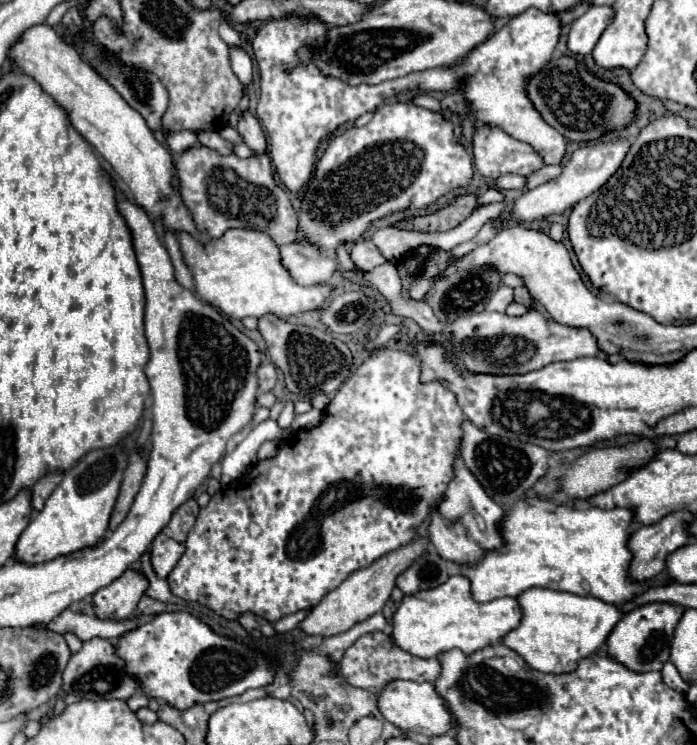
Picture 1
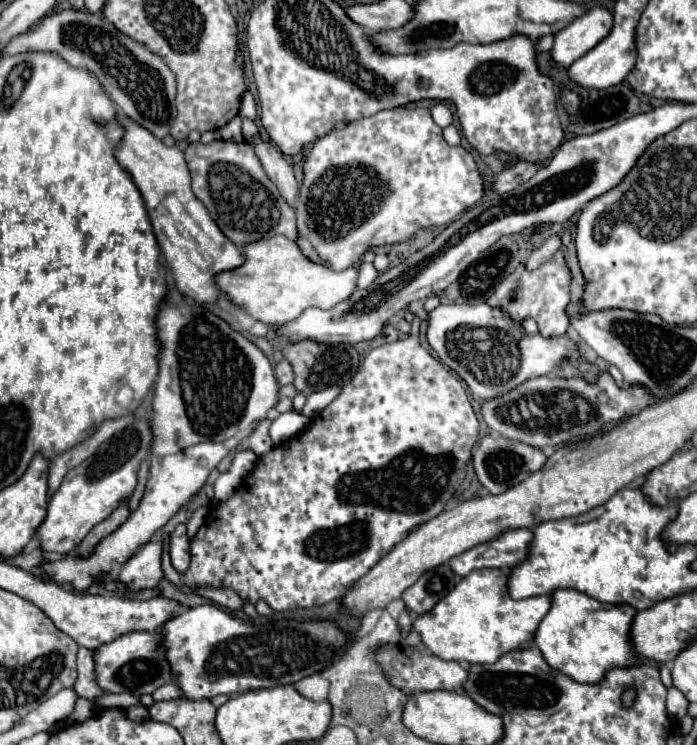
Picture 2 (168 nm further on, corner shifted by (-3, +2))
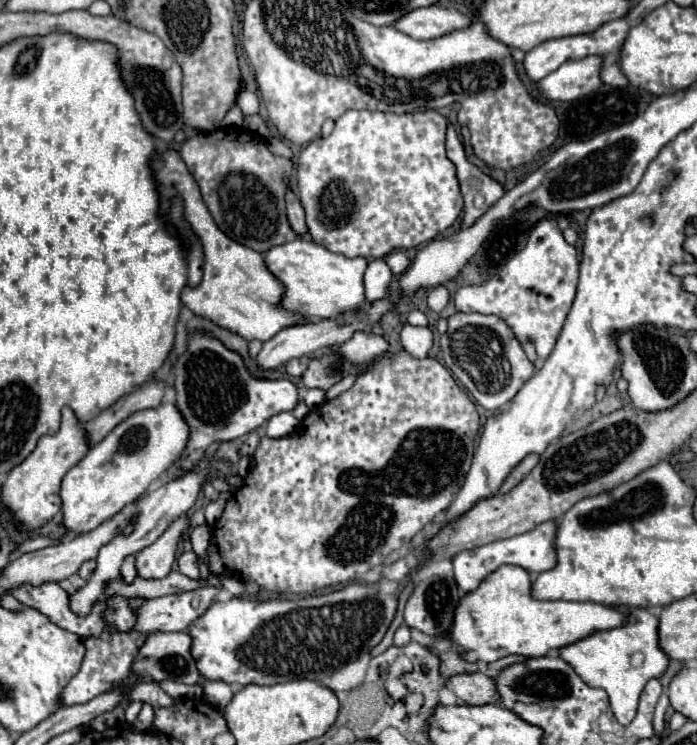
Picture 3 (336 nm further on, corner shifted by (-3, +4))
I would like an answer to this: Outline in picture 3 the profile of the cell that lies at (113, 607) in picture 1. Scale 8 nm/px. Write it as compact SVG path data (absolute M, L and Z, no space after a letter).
M185 516L177 518L151 546L143 548L135 556L137 576L141 578L165 578L171 572L177 542L187 530L189 520Z

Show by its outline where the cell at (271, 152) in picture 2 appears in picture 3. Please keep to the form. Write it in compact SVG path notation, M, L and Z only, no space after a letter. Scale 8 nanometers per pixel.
M289 188L285 194L285 202L287 202L287 216L289 216L289 224L297 234L305 234L307 226L305 226L305 212L303 206L297 198L297 194Z

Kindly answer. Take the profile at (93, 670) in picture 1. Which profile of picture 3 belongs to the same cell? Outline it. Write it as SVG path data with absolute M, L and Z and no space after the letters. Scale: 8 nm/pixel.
M151 632L145 636L143 646L139 648L139 656L131 664L131 674L139 676L139 682L163 682L175 680L183 684L195 684L201 680L195 660L189 654L191 638L187 632Z

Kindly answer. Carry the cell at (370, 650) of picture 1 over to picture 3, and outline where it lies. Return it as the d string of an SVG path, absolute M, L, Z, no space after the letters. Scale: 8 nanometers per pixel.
M463 672L445 680L445 688L467 704L495 704L499 698L495 692L495 680L481 672Z

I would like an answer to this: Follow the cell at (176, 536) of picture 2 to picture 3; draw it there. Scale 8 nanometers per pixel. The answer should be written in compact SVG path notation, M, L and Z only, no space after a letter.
M183 552L177 558L179 572L189 576L189 578L199 578L199 568L197 568L197 554L195 552Z

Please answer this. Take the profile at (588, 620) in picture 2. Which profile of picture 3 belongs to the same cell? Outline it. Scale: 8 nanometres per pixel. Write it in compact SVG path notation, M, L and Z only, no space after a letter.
M613 606L613 608L619 608L627 616L623 626L611 630L597 630L583 640L567 644L559 648L559 658L563 658L587 686L603 688L609 694L615 718L621 724L629 724L635 718L643 686L651 678L659 678L665 672L669 658L657 644L655 614L651 614L645 608L627 608L627 606Z

